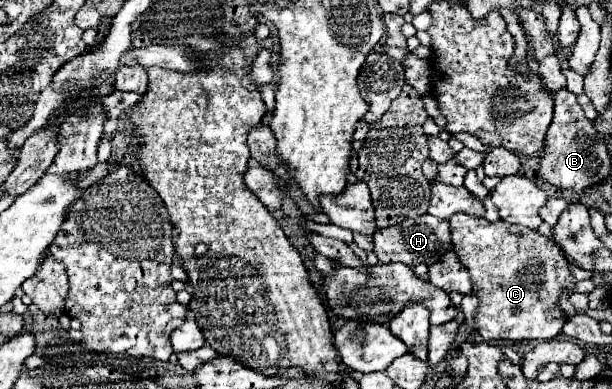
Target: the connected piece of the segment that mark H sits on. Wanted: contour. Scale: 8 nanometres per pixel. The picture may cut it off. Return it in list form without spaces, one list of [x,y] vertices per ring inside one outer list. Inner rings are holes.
[[[419,215],[415,219],[407,219],[399,225],[391,225],[385,229],[379,229],[373,235],[373,245],[375,245],[375,255],[379,263],[405,263],[405,265],[417,265],[417,263],[435,263],[445,251],[449,251],[451,245],[451,233],[449,233],[449,223],[447,219],[437,219],[433,215]]]

